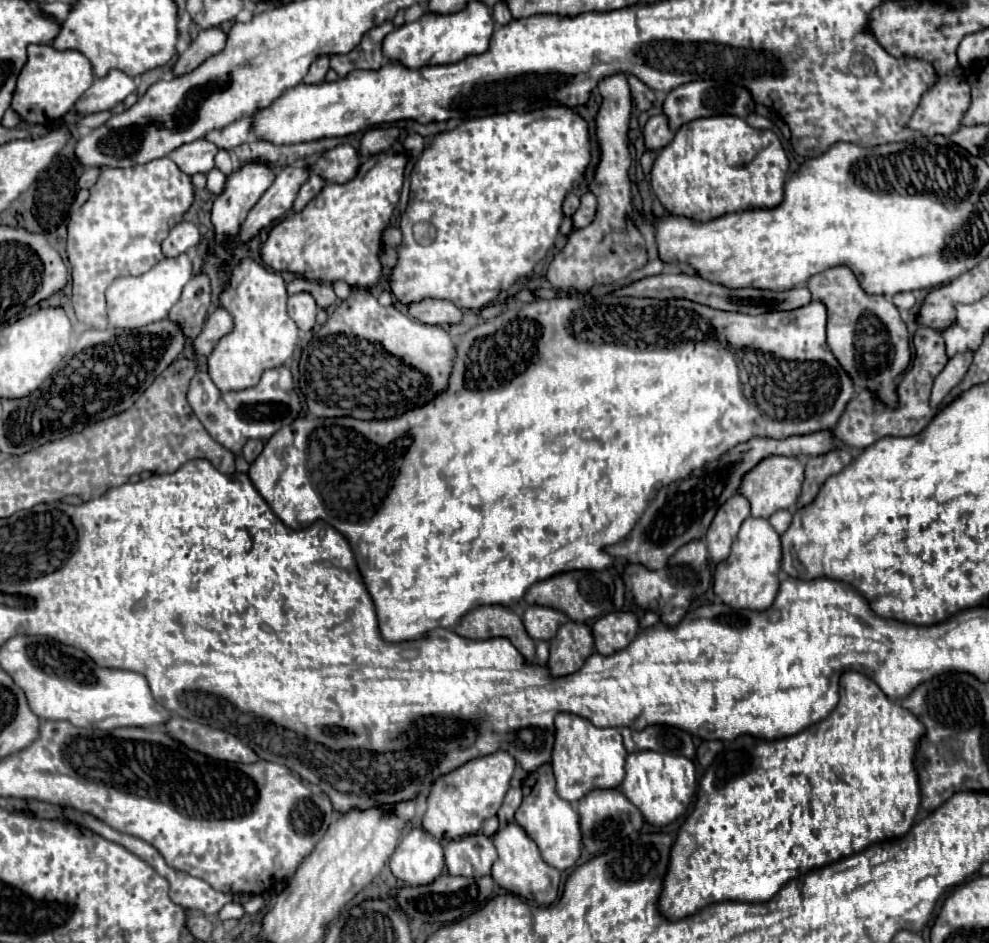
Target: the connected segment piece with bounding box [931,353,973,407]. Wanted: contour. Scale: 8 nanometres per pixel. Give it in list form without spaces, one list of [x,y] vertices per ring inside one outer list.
[[[961,353],[961,355],[955,355],[953,359],[949,359],[949,363],[945,365],[945,369],[937,375],[935,379],[935,385],[933,385],[933,393],[931,393],[931,399],[933,399],[933,407],[937,407],[941,403],[941,399],[955,387],[961,383],[961,379],[965,377],[967,369],[969,369],[969,363],[973,359],[973,353]]]

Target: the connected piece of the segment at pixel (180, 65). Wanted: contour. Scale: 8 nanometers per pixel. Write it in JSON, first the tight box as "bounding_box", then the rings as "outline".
{"bounding_box":[173,29,227,75],"outline":[[[205,29],[201,31],[193,43],[189,45],[189,49],[185,53],[179,55],[175,67],[173,67],[173,75],[185,75],[193,69],[197,69],[205,59],[213,57],[215,53],[219,53],[225,47],[225,39],[227,35],[221,29]]]}

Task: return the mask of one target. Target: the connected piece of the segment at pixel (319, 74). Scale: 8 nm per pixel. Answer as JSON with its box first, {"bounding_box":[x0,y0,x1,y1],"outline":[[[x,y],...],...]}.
{"bounding_box":[303,59,329,85],"outline":[[[317,59],[317,63],[311,63],[309,73],[305,75],[303,83],[307,85],[315,85],[315,83],[323,83],[325,81],[325,73],[329,69],[329,59]]]}

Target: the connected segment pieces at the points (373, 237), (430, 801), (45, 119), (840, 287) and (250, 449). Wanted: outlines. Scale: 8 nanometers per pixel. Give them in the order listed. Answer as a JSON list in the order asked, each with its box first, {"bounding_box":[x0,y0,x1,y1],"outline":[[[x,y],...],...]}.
[{"bounding_box":[261,151,409,287],"outline":[[[395,151],[377,153],[359,165],[357,175],[351,181],[343,185],[325,183],[321,193],[313,197],[301,213],[283,219],[271,229],[261,249],[263,261],[275,271],[291,271],[309,281],[333,283],[341,279],[351,287],[373,287],[381,275],[381,265],[377,259],[377,253],[381,251],[381,233],[389,225],[393,209],[399,203],[407,161],[409,157],[405,153],[395,153]]]},{"bounding_box":[423,751,515,839],"outline":[[[497,751],[485,757],[467,761],[465,765],[441,775],[427,797],[427,811],[423,815],[423,829],[435,839],[457,839],[473,835],[481,829],[489,815],[495,815],[509,789],[509,779],[515,769],[515,759],[507,751]]]},{"bounding_box":[11,45,91,125],"outline":[[[29,45],[29,59],[17,77],[11,107],[27,125],[45,125],[71,111],[91,81],[91,63],[79,51],[57,51],[51,45]]]},{"bounding_box":[807,265,911,403],"outline":[[[845,265],[813,275],[807,287],[813,301],[821,301],[827,307],[827,343],[853,383],[873,387],[873,391],[881,391],[889,403],[897,403],[897,399],[893,399],[893,383],[897,383],[897,375],[905,371],[911,359],[907,327],[897,307],[883,295],[865,293],[855,273]]]},{"bounding_box":[243,439,263,463],"outline":[[[249,439],[249,441],[245,443],[245,447],[243,447],[243,457],[245,457],[247,463],[253,463],[253,461],[259,457],[261,451],[263,451],[263,441],[259,441],[259,439]]]}]

